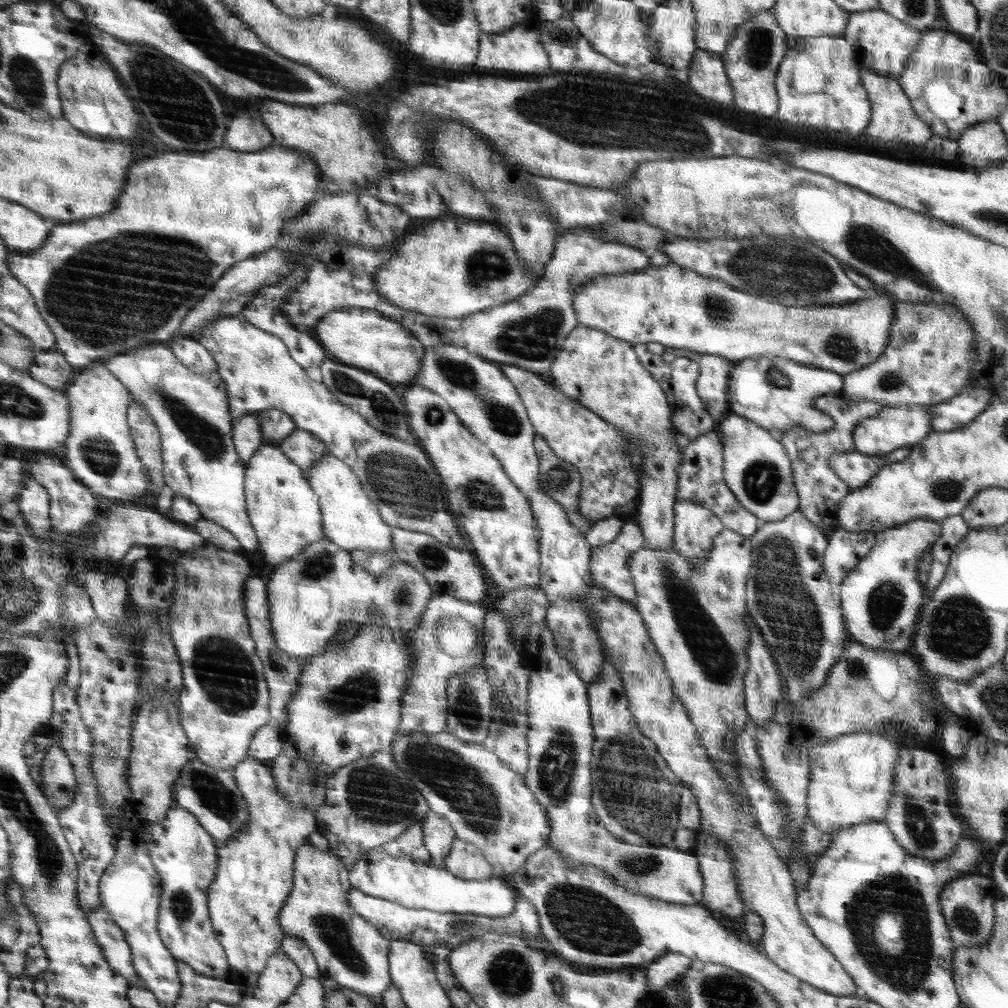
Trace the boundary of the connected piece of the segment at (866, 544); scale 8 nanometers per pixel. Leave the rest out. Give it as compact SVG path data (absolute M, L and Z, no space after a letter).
M835 528L828 537L823 559L824 572L832 586L838 587L871 553L876 537L872 532L848 532L840 528Z

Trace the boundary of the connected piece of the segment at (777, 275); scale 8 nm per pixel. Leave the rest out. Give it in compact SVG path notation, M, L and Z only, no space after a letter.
M797 234L780 235L748 235L748 237L734 239L682 239L672 238L659 249L666 254L671 262L679 264L682 268L695 270L702 276L711 279L723 280L734 288L751 293L752 296L764 296L764 298L788 306L828 306L842 305L858 301L858 299L870 299L874 297L874 288L862 289L853 283L840 266L840 260L826 252L819 244Z

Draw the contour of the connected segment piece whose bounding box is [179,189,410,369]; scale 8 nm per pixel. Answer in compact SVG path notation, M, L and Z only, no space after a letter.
M373 190L335 195L322 193L303 216L290 221L287 230L284 230L279 242L270 251L243 260L227 271L214 290L208 292L203 302L187 316L179 336L195 338L196 332L206 328L214 320L226 316L242 316L256 325L256 328L281 337L290 349L292 359L303 365L304 369L312 364L320 366L320 362L326 358L323 344L314 334L296 329L291 320L283 316L280 306L288 302L290 292L296 289L296 284L304 282L312 263L319 258L331 253L345 253L352 247L364 247L378 252L386 244L404 236L409 221L410 217L402 208L379 200Z

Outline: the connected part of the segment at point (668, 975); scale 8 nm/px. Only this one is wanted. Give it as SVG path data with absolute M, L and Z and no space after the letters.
M672 953L647 967L648 987L651 988L651 992L657 993L657 999L659 993L664 992L664 985L676 982L691 968L693 961L689 957Z

